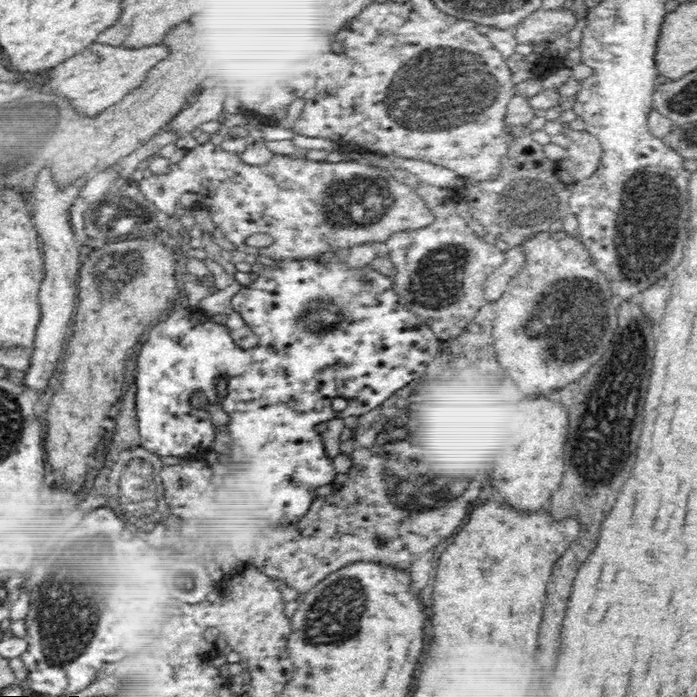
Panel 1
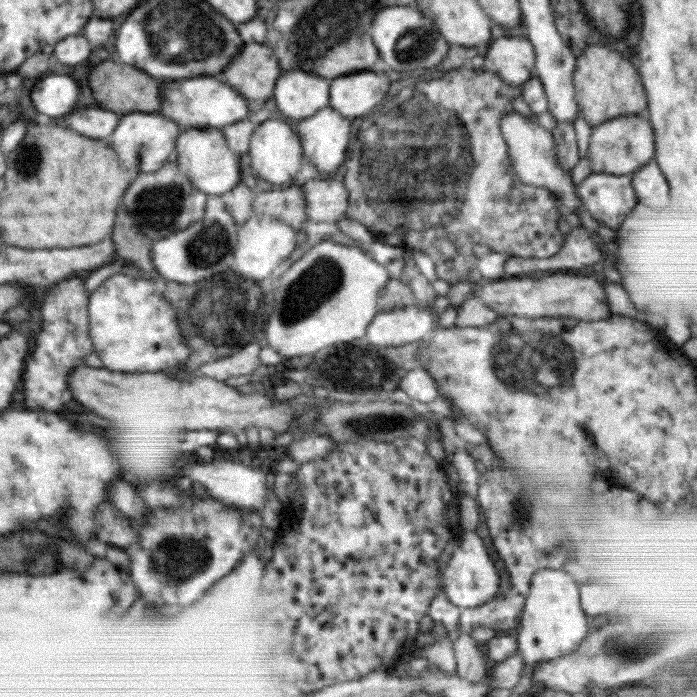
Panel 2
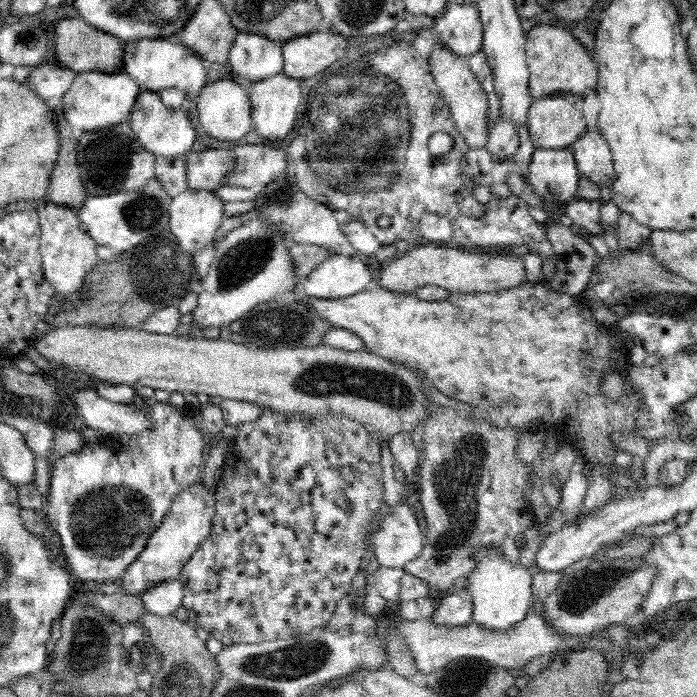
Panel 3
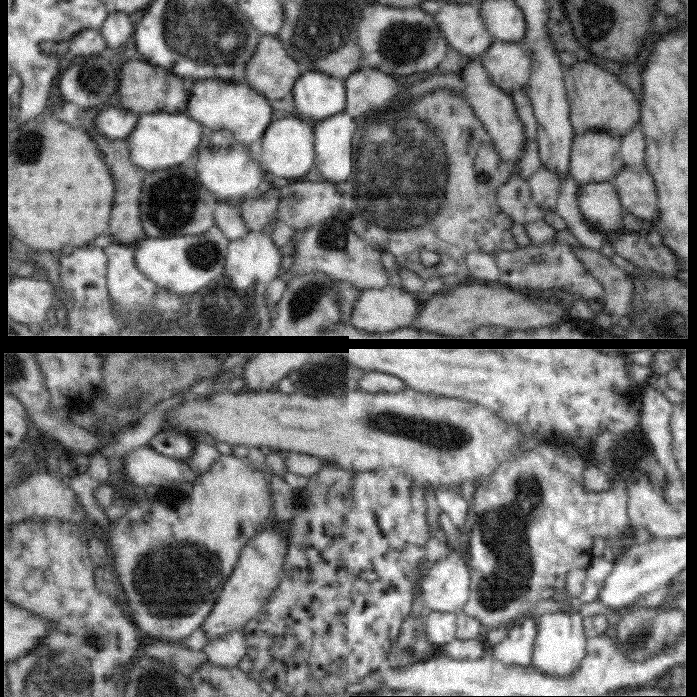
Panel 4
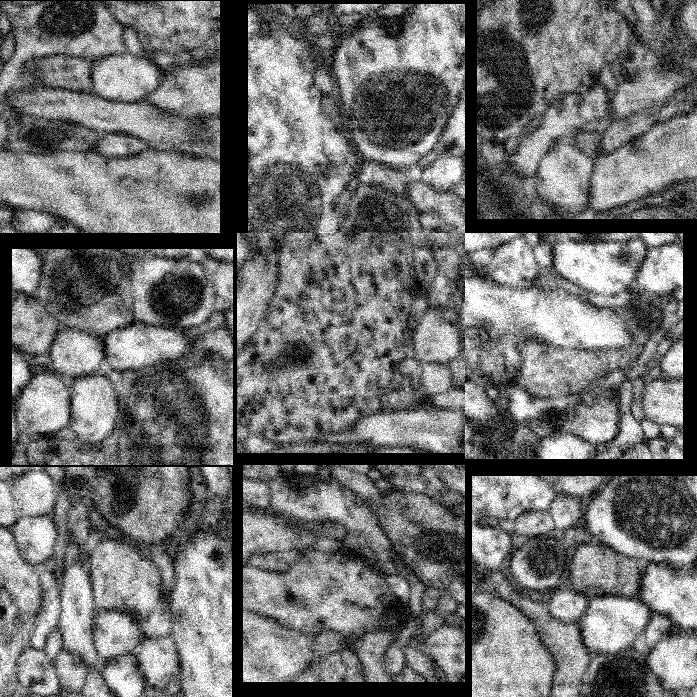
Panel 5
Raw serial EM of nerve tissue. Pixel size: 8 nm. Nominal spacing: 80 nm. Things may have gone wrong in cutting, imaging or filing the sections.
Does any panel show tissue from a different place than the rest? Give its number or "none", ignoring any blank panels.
1

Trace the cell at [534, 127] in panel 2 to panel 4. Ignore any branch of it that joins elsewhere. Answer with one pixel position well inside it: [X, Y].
[496, 110]

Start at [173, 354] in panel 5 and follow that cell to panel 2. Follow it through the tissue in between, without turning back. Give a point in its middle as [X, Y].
[355, 95]

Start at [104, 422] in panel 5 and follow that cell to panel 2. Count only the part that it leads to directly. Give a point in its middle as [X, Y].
[325, 137]

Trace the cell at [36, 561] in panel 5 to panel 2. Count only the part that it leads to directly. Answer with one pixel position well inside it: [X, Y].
[513, 59]

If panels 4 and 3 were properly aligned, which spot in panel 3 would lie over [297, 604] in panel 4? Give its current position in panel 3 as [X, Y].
[229, 553]

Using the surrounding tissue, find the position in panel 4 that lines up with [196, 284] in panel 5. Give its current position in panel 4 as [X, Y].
[424, 33]

